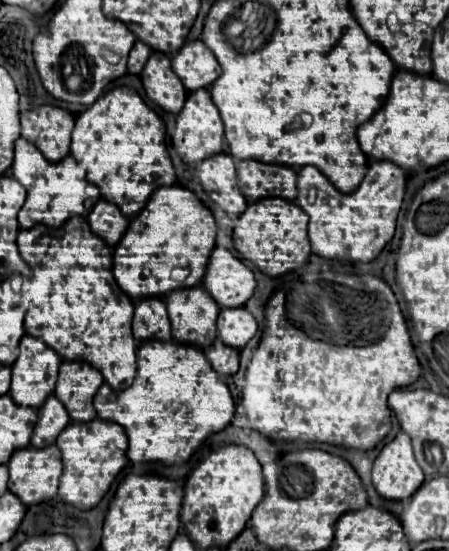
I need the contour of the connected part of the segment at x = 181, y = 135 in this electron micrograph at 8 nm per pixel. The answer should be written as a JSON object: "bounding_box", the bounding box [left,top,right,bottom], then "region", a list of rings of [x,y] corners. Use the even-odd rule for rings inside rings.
{"bounding_box":[172,88,224,164],"region":[[[206,88],[190,92],[188,100],[186,100],[184,108],[180,110],[178,120],[176,120],[176,132],[172,136],[174,150],[178,152],[178,156],[186,164],[192,164],[192,162],[200,162],[200,160],[204,160],[208,156],[220,154],[222,144],[224,144],[224,124],[220,120],[218,108],[214,106],[214,102],[210,98],[210,92]]]}

